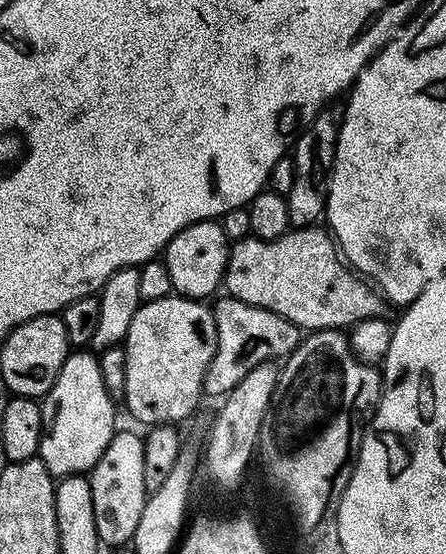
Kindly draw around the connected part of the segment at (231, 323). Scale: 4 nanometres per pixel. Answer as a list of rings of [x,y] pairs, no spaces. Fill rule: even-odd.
[[[223,297],[214,303],[212,312],[216,322],[216,352],[206,369],[203,394],[223,397],[232,391],[254,369],[263,363],[283,360],[300,344],[301,328],[286,317],[258,305],[246,305],[231,297]]]

